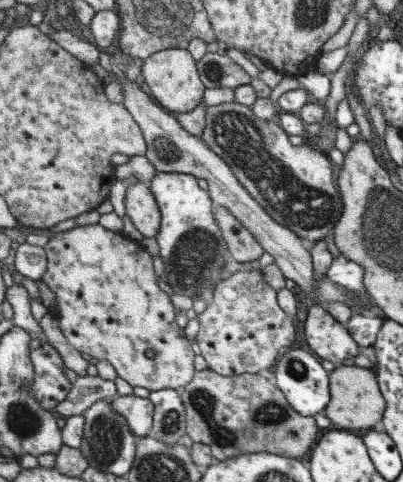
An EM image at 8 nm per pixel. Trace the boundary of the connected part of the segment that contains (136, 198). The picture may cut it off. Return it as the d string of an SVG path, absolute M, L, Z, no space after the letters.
M146 183L126 185L124 213L135 229L144 237L155 237L160 224L160 213Z

